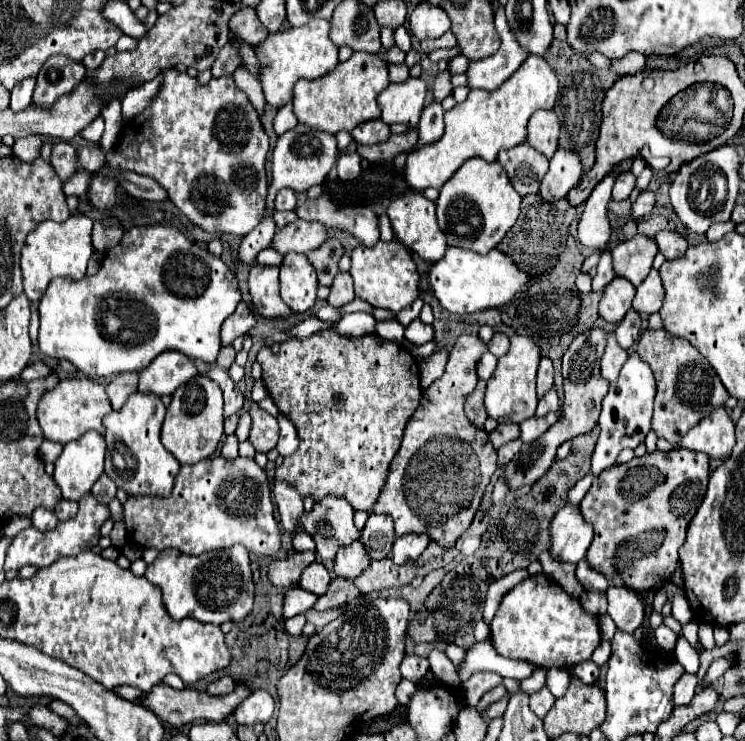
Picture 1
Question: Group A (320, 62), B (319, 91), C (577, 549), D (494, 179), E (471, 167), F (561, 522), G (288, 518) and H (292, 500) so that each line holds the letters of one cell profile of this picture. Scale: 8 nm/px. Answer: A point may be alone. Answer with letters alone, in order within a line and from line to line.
A
B
C F
D E
G H

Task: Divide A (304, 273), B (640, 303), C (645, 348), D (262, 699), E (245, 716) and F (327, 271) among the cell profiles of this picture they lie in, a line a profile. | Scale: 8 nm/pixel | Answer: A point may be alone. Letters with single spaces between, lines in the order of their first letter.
A
B
C
D E
F

